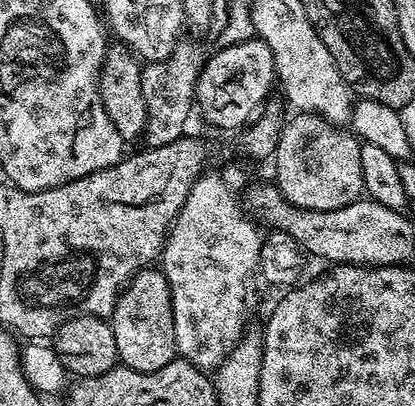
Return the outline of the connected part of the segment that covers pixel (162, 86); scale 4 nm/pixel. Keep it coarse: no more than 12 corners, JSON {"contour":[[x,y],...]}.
{"contour":[[178,41],[173,55],[146,62],[146,147],[186,137],[207,61]]}

